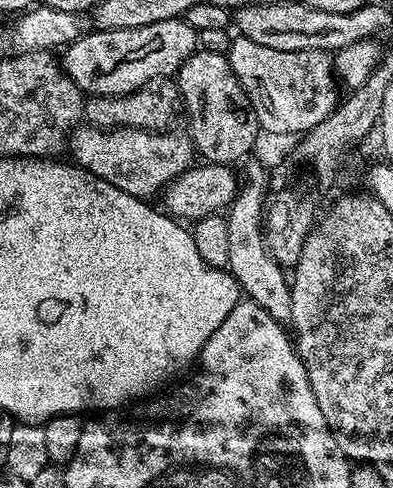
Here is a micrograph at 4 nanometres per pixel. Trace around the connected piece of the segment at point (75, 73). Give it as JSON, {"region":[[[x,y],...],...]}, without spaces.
{"region":[[[183,18],[125,30],[91,30],[80,40],[74,40],[62,49],[61,68],[70,77],[78,78],[79,87],[88,97],[127,98],[158,76],[178,73],[179,67],[198,48],[198,31]]]}

